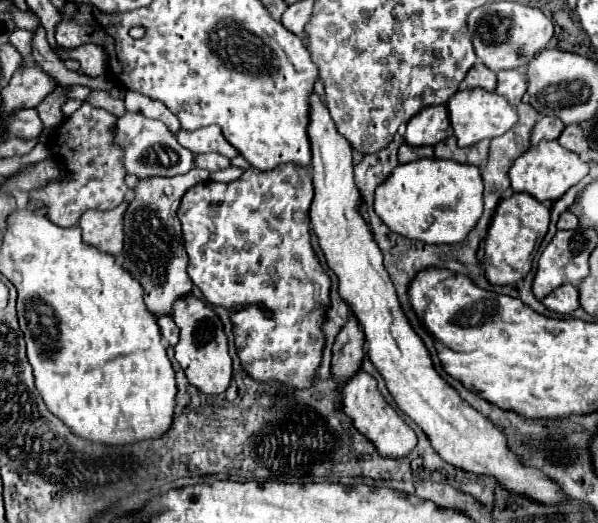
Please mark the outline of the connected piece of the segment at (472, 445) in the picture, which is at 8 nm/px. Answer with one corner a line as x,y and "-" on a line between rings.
316,93
310,95
310,115
308,115
308,139
310,139
310,151
312,151
312,179
314,179
314,199
310,205
310,219
314,233
318,237
318,245
326,257
328,267
338,277
338,293
340,297
350,305
352,315
360,323
366,343
368,343
368,357
374,363
374,367
380,371
380,375
386,381
386,387
390,395
394,397
396,405
404,415
408,415
430,439
430,445
434,451
452,467
476,473
476,475
492,475
502,489
506,489
512,495
528,495
528,499
540,501
540,503
564,503
566,493
560,487
554,487
542,471
534,471
534,467
522,465
522,461
506,447
506,437
498,427
494,427
492,419
486,419
480,411
470,407
470,403
462,401
456,389
452,389
434,369
428,349
424,347
422,339
414,333
410,327
406,315
400,309
394,285
390,283
390,277
386,275
386,269
382,265
382,251
374,239
370,223
360,215
360,191
354,183
354,163
352,163
352,147
350,143
336,131
336,125
328,113
328,107
320,101

